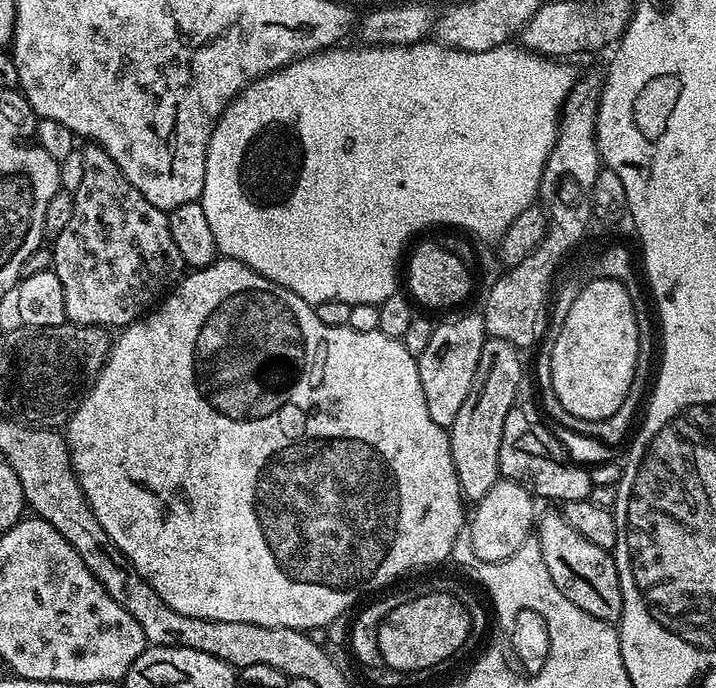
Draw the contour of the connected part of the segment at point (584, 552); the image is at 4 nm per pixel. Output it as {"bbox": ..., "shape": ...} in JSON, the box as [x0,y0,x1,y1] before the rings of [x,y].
{"bbox":[538,511,624,621],"shape":[[[559,511],[548,512],[538,520],[538,539],[546,570],[554,578],[554,586],[574,602],[586,614],[599,620],[619,621],[624,607],[622,606],[622,586],[613,553],[602,546],[594,546],[590,538],[582,538],[574,526]]]}

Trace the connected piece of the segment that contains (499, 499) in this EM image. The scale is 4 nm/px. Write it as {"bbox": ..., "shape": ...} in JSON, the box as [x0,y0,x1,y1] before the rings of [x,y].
{"bbox":[468,479,536,562],"shape":[[[499,479],[486,494],[475,503],[474,514],[468,524],[469,552],[484,562],[505,561],[517,552],[522,542],[529,539],[536,524],[535,497],[528,488],[513,480]]]}

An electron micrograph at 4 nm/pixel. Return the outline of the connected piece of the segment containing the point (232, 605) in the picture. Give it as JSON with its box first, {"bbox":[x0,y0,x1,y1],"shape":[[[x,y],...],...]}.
{"bbox":[66,258,466,630],"shape":[[[218,258],[213,264],[189,271],[155,305],[154,310],[149,311],[147,315],[134,321],[133,324],[127,325],[115,337],[112,351],[108,353],[108,361],[105,362],[103,370],[100,371],[100,375],[96,377],[91,387],[87,389],[86,395],[80,403],[76,405],[75,412],[68,418],[66,439],[68,450],[72,455],[72,468],[76,472],[76,477],[82,486],[85,498],[88,499],[89,506],[94,510],[94,518],[98,518],[102,530],[106,530],[106,534],[110,534],[110,538],[118,546],[118,550],[122,550],[122,554],[126,554],[126,558],[132,563],[134,570],[138,570],[138,574],[142,574],[142,578],[158,594],[158,598],[162,598],[162,602],[166,602],[166,606],[178,610],[178,614],[217,620],[218,622],[250,622],[258,626],[279,626],[280,628],[298,628],[301,630],[324,628],[331,620],[338,619],[363,592],[368,592],[371,588],[380,588],[383,584],[390,583],[395,576],[410,571],[411,568],[420,568],[423,564],[440,564],[444,559],[447,561],[451,557],[454,542],[465,531],[466,512],[464,516],[464,507],[466,507],[466,501],[460,495],[458,476],[454,470],[454,458],[450,454],[448,433],[442,426],[438,426],[438,422],[434,422],[434,418],[430,418],[430,410],[426,410],[426,394],[422,394],[422,382],[416,362],[417,357],[405,352],[403,343],[397,342],[394,338],[379,334],[365,334],[350,327],[326,326],[326,322],[321,322],[318,319],[315,307],[302,298],[298,298],[298,294],[270,282],[270,278],[258,274],[253,268],[242,262]]]}

